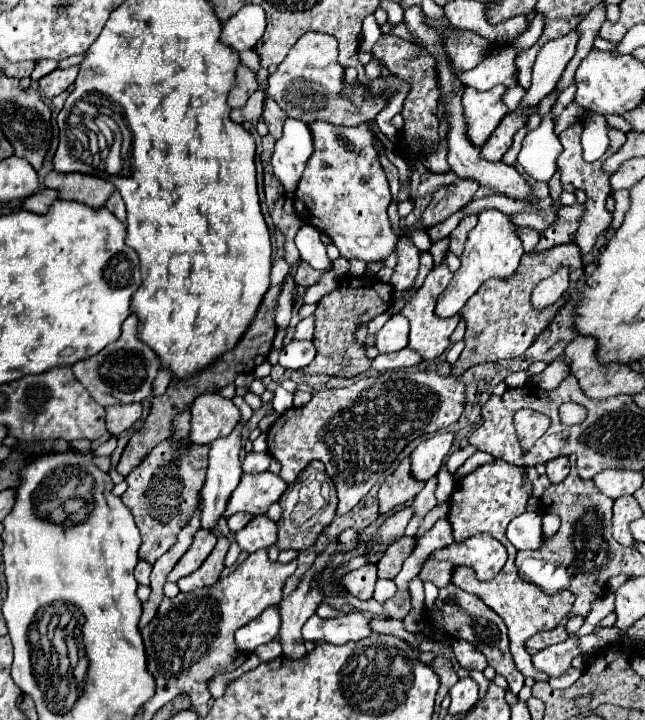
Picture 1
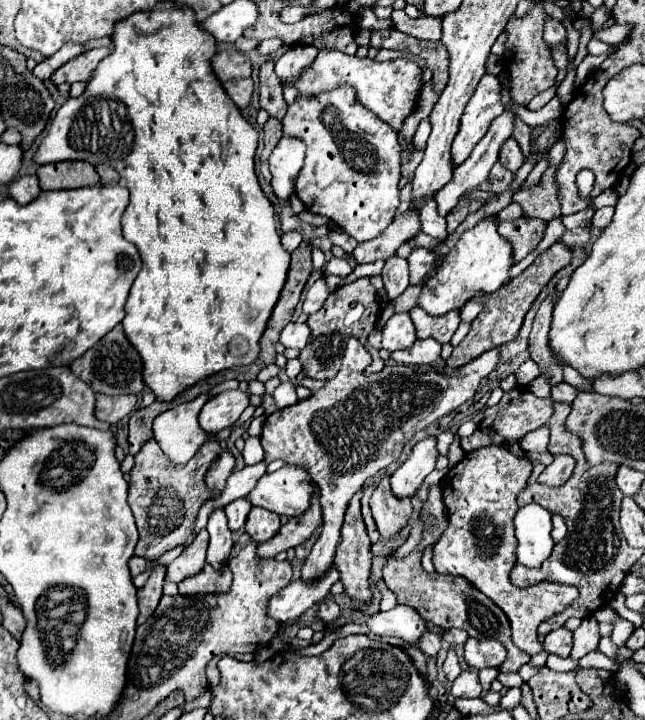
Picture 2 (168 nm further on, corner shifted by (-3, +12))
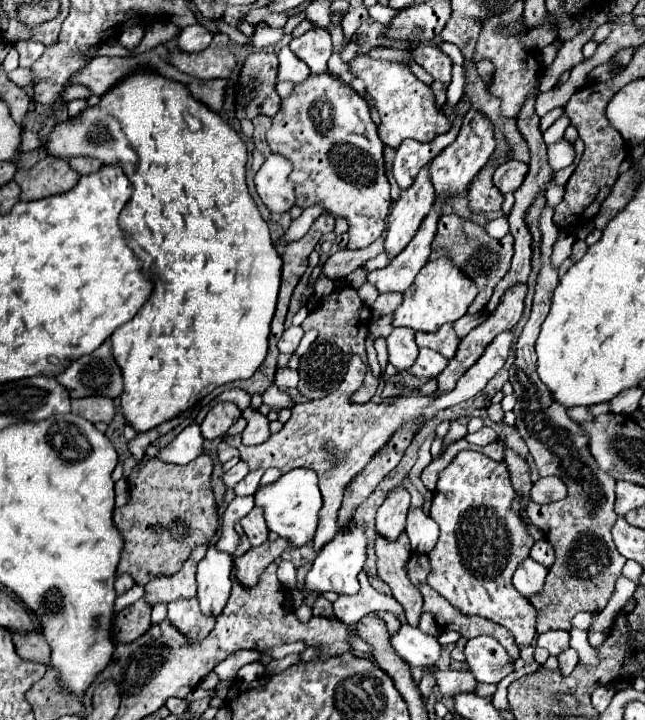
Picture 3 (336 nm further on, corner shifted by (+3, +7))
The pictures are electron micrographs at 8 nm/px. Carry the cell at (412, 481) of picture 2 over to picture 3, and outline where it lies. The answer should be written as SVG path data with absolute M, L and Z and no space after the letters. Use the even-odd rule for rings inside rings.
M394 487L384 497L376 513L376 529L386 539L396 539L406 527L406 513L410 509L410 493L404 487Z

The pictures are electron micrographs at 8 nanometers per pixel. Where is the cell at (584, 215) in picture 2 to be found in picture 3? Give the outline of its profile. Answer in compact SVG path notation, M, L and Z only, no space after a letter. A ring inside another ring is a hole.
M552 181L546 191L546 205L550 205L550 209L554 209L562 201L562 195L564 195L564 189Z

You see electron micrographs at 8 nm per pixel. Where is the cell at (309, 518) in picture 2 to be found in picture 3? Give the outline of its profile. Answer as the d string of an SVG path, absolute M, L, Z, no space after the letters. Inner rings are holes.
M278 537L276 541L266 541L262 547L252 547L242 557L234 559L234 567L238 567L238 581L242 585L256 585L258 577L264 573L264 569L280 557L280 553L290 547L290 543L284 537Z

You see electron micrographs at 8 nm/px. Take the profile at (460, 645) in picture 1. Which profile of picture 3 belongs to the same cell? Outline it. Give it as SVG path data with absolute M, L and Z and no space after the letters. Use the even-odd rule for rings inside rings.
M488 635L474 637L464 649L468 669L482 683L500 683L508 673L512 673L512 661L506 649Z

